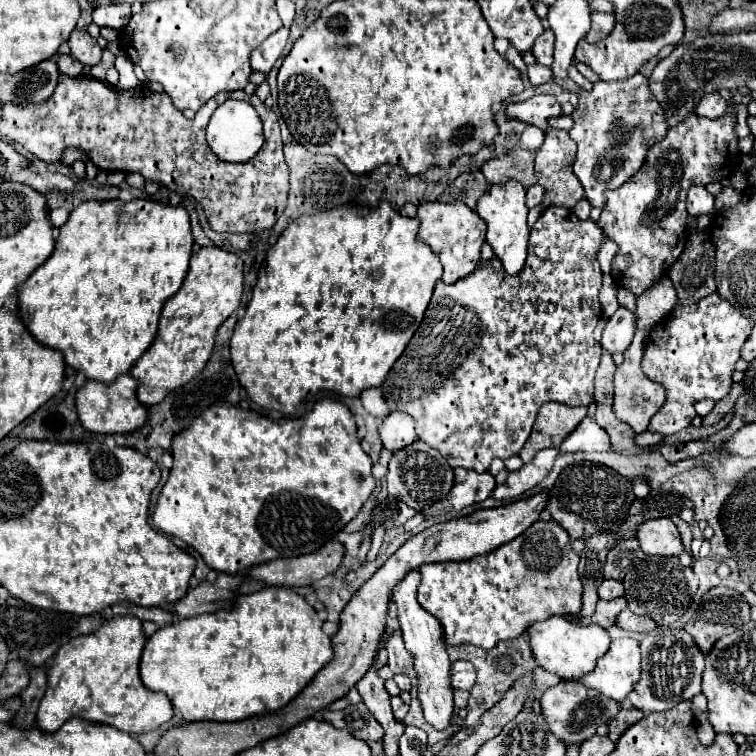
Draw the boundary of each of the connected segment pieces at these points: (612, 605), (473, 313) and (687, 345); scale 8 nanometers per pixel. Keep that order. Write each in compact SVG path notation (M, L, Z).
M616 597L616 599L610 599L610 601L600 599L598 605L596 605L594 615L588 617L588 619L582 619L582 623L584 623L584 625L596 623L596 625L608 629L608 627L612 627L612 625L616 623L618 613L622 613L624 609L626 609L626 599L624 599L624 597Z
M548 207L530 231L528 259L526 259L524 269L518 275L508 275L504 271L504 267L500 265L500 259L494 257L490 261L480 261L468 277L464 277L464 279L460 279L452 285L446 285L442 281L436 283L436 289L434 289L432 301L426 309L424 321L420 323L414 337L410 339L410 343L408 343L406 351L402 353L402 357L394 363L392 371L388 373L388 377L386 377L386 381L382 383L380 389L386 397L386 403L388 403L390 411L400 409L400 411L406 411L408 415L412 415L414 421L416 421L418 439L428 443L430 447L438 449L446 457L446 461L452 465L452 469L464 467L464 469L470 469L470 471L484 473L484 471L488 471L492 459L496 459L496 457L498 459L508 459L508 457L516 455L524 447L524 443L526 443L526 439L532 431L538 409L548 401L564 403L568 407L580 407L580 405L588 407L594 401L594 373L596 373L596 369L600 365L600 357L602 357L602 347L592 337L594 327L596 327L598 319L602 317L602 309L600 309L600 303L598 303L598 291L602 287L602 269L600 269L600 263L598 263L598 249L602 245L602 237L604 237L604 233L594 221L590 221L590 219L580 221L572 209Z
M712 293L692 305L674 307L672 313L650 331L642 359L642 373L666 389L666 401L660 407L660 413L656 413L650 421L648 431L660 435L678 433L696 417L696 401L720 401L726 397L732 389L732 373L736 371L734 365L740 359L740 349L750 331L752 319L744 317L718 293Z

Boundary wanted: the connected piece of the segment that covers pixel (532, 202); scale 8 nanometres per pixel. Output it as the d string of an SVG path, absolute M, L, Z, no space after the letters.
M534 185L534 187L530 187L527 189L526 193L526 207L536 207L536 205L540 205L542 203L542 195L544 195L544 189L540 187L540 185Z

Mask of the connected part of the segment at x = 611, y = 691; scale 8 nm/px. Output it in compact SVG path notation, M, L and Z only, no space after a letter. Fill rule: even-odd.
M616 639L608 653L598 661L596 669L584 675L578 683L622 701L640 681L640 659L640 643L636 639Z

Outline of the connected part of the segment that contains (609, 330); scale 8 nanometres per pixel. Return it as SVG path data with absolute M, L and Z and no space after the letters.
M620 307L610 317L600 343L610 355L624 353L624 349L630 345L630 341L634 337L634 331L636 331L636 317L626 307Z

